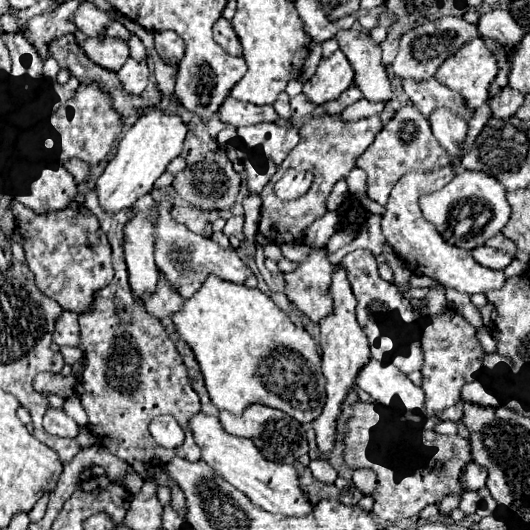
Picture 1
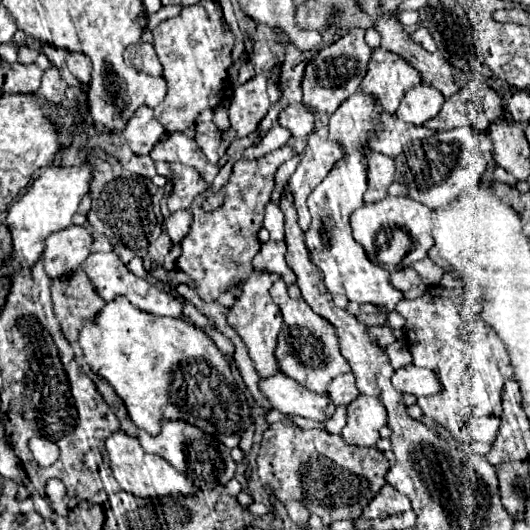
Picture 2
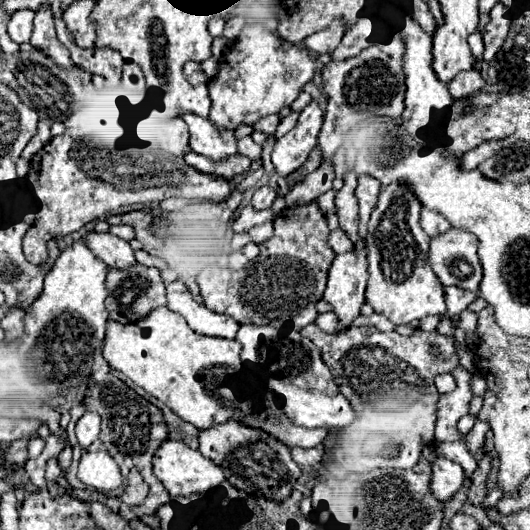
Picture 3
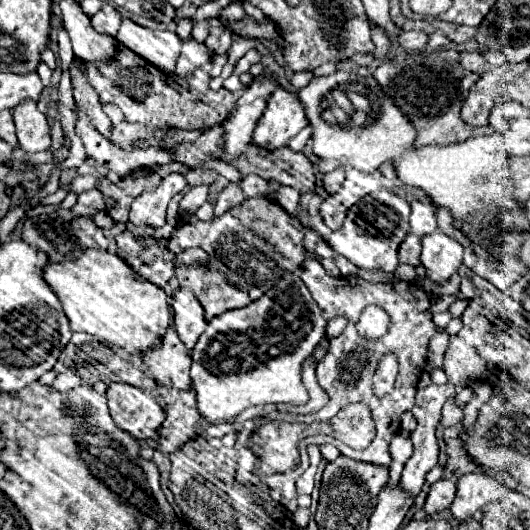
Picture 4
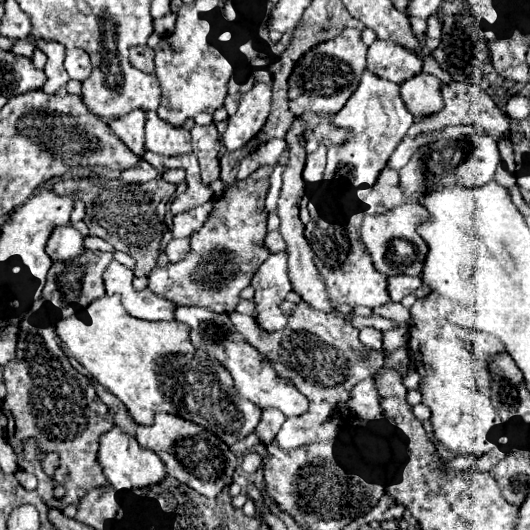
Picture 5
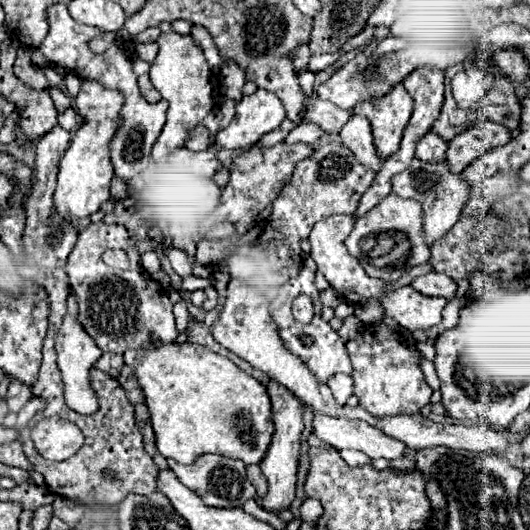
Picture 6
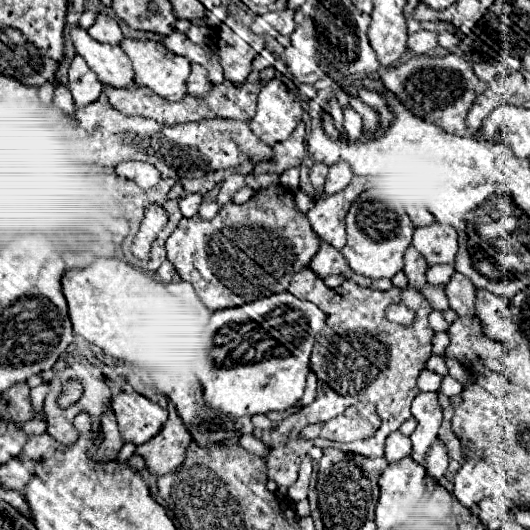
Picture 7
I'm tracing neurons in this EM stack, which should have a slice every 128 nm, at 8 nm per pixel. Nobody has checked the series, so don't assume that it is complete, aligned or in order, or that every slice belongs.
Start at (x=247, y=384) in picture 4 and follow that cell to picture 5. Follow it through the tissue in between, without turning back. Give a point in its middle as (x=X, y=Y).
(x=255, y=380)

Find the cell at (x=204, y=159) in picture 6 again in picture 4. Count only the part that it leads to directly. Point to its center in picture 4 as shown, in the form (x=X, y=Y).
(x=90, y=47)

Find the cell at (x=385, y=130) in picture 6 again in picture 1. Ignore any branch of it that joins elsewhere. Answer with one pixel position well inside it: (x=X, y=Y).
(x=470, y=73)

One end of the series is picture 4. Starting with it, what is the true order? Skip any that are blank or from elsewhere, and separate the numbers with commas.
4, 7, 3, 5, 2, 1, 6

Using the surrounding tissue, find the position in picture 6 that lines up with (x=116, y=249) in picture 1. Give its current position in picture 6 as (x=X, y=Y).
(x=49, y=297)

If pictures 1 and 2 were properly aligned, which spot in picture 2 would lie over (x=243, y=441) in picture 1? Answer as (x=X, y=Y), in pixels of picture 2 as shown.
(x=170, y=471)

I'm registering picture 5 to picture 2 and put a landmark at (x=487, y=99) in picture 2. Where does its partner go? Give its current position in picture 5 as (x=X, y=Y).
(x=488, y=104)

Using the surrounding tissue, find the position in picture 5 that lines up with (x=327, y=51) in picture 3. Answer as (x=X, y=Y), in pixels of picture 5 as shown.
(x=275, y=33)

